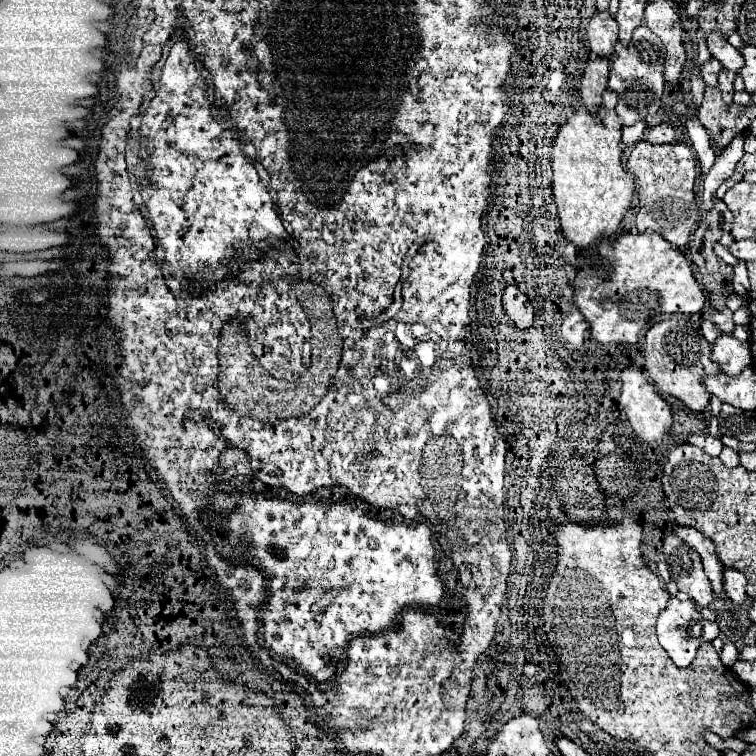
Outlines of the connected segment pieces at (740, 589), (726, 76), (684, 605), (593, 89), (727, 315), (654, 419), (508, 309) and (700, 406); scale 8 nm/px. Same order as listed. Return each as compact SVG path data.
M733 568L723 570L723 590L735 604L745 602L745 598L747 598L745 584L747 584L747 580L739 570L733 570Z
M731 70L719 72L719 84L717 84L717 88L721 90L723 100L725 100L727 104L733 102L733 100L731 100L731 96L733 96L733 80L735 80L735 72L731 72Z
M671 598L669 606L659 614L659 620L657 620L659 644L661 644L663 650L669 654L669 658L675 662L675 666L687 668L687 666L691 664L691 660L695 658L697 648L699 648L703 642L712 642L720 634L716 622L708 621L708 626L703 626L703 622L705 622L705 618L701 616L699 608L697 608L691 600L681 602L681 600L677 600L677 598Z
M605 56L585 64L585 72L581 78L581 98L591 114L597 114L601 106L601 92L607 88L607 74L609 60Z
M723 308L723 310L713 310L713 322L715 326L725 332L725 334L733 334L733 328L735 328L735 322L731 318L731 310L729 308Z
M629 366L621 372L621 382L623 382L623 388L621 388L621 398L619 398L619 404L621 408L627 412L627 420L631 424L631 428L635 430L635 434L645 440L647 444L651 444L653 448L657 448L663 440L663 436L671 430L671 408L669 404L661 398L661 394L657 392L657 388L643 376L641 370L637 370L635 366Z
M507 286L503 292L503 310L519 330L533 324L533 306L517 286Z
M697 314L683 316L683 318L669 318L653 324L645 334L643 352L645 352L645 370L659 390L679 398L687 408L695 412L705 410L711 394L703 388L701 376L719 374L721 368L709 358L711 346L699 330Z

